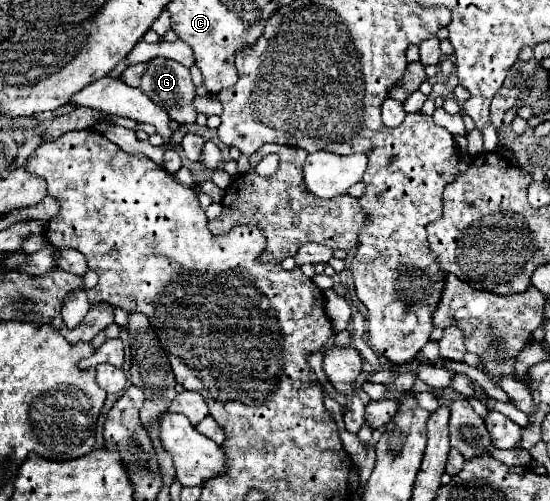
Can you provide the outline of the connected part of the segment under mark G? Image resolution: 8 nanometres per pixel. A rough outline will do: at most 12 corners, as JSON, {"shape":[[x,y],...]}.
{"shape":[[155,57],[139,89],[177,123],[193,123],[189,69]]}

